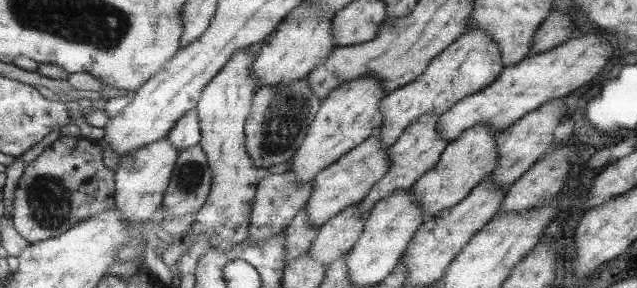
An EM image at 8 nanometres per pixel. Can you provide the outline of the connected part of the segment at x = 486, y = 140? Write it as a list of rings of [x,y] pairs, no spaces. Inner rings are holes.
[[[489,124],[477,125],[472,129],[465,129],[465,132],[441,153],[441,161],[437,162],[436,169],[429,170],[412,188],[414,202],[423,207],[425,219],[465,201],[473,188],[496,170],[500,156],[500,146],[497,143],[499,134],[497,130],[493,131],[493,126]]]

